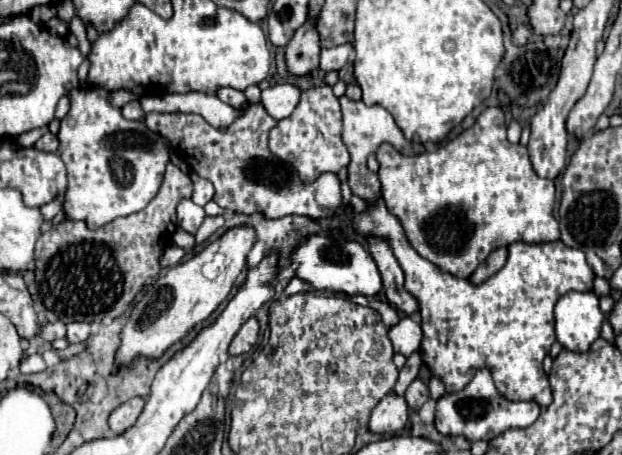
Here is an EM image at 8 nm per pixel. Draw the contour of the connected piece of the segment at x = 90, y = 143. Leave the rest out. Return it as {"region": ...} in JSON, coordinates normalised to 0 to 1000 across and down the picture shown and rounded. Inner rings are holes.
{"region":[[[119,193],[113,198],[116,233],[113,246],[100,259],[93,308],[96,321],[90,338],[100,347],[109,369],[109,418],[103,431],[100,462],[109,484],[135,484],[145,505],[154,505],[174,488],[180,488],[190,475],[206,475],[215,466],[232,462],[232,453],[251,431],[264,369],[273,352],[270,321],[264,303],[244,286],[232,268],[209,268],[196,255],[193,237],[183,237],[174,229],[174,198],[167,193]]]}

